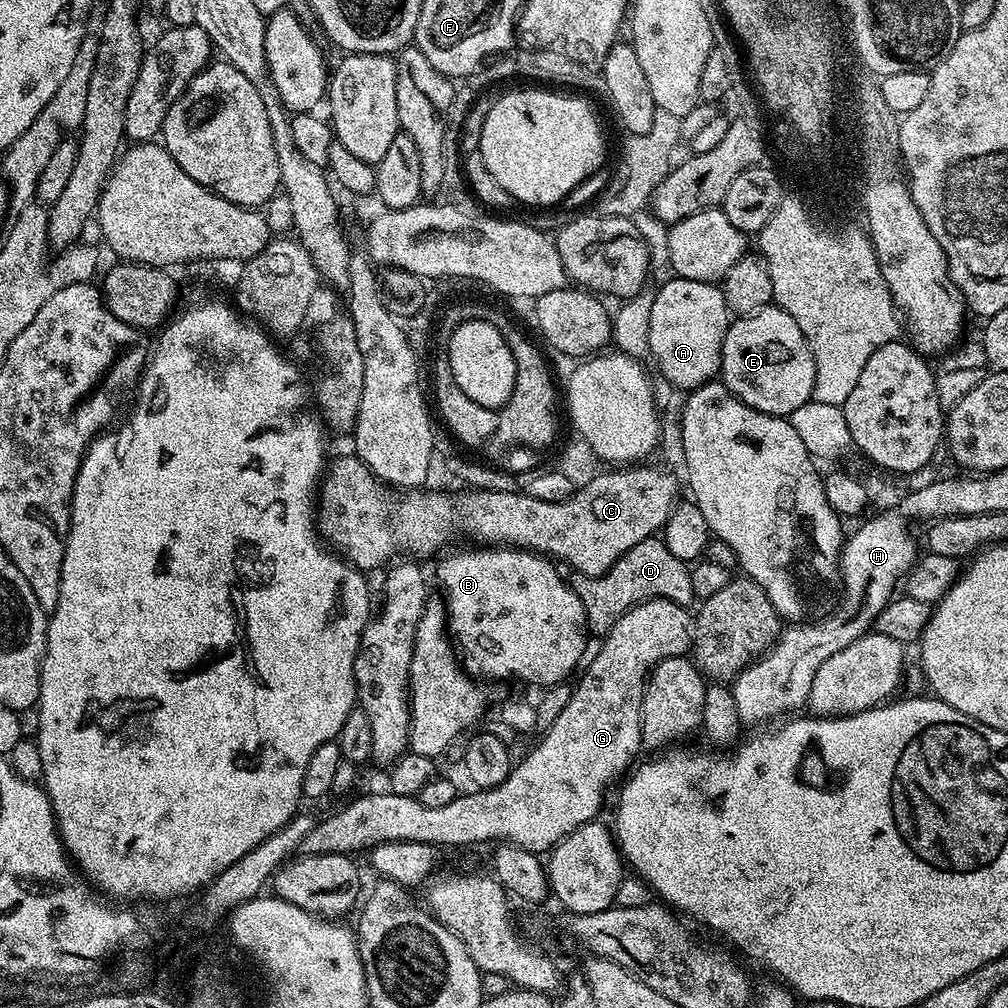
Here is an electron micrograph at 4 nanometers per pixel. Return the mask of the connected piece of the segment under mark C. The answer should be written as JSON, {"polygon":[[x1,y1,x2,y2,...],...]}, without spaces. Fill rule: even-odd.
{"polygon":[[349,454,340,456,333,464,331,461,327,465,318,485,318,503,314,508,314,519,319,535,353,568,358,568,365,574,371,574,375,568,383,569,391,565,401,554,412,558,432,555,435,557,453,543,451,540,455,536,465,532,472,539,469,541,480,546,526,548,529,552,538,552,561,565,569,564,572,567,570,569,582,575,602,576,632,547,638,546,643,540,653,539,663,529,672,509,678,503,675,478,660,468,644,467,648,466,620,466,615,470,597,471,588,484,577,487,564,500,539,500,529,496,524,490,464,490,460,492,464,492,461,496,452,496,456,494,448,490,404,490,399,493,399,504,396,501,397,493,384,481,379,480,361,462,359,456]]}

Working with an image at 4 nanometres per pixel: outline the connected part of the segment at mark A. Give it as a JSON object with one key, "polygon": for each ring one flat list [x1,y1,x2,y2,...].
{"polygon":[[671,278,655,289,651,307,649,350,673,389,691,390,711,384,720,376,722,342,730,323,726,298,719,287,706,282]]}

